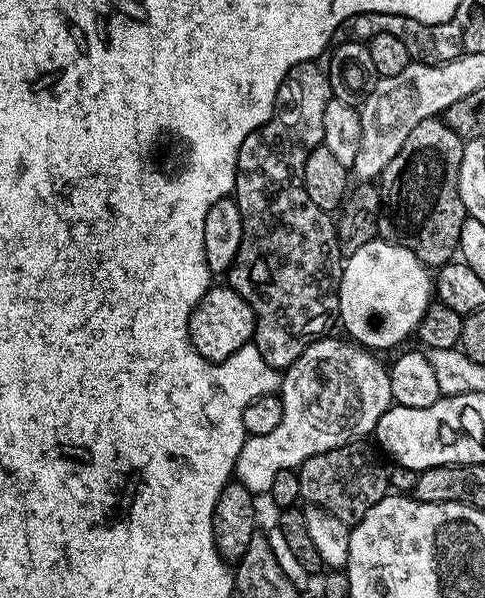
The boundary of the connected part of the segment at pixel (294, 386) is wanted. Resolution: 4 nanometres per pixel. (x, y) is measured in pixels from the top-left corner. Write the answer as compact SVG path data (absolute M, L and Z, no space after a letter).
M323 336L310 345L303 354L295 360L293 364L286 367L284 377L280 382L280 397L282 399L282 407L284 408L284 416L280 416L280 425L277 428L272 428L272 432L268 432L264 436L249 436L246 443L240 448L240 456L236 456L236 464L234 465L233 477L240 484L244 484L244 488L248 488L255 496L269 495L274 477L279 472L285 470L297 470L304 460L308 460L312 456L316 456L320 452L328 452L332 448L340 448L347 446L350 442L356 442L365 439L367 436L373 435L376 424L380 420L380 416L384 416L384 412L388 412L390 407L395 405L394 397L392 396L392 380L387 363L381 362L377 353L371 352L353 341L342 338L330 338L331 336Z

